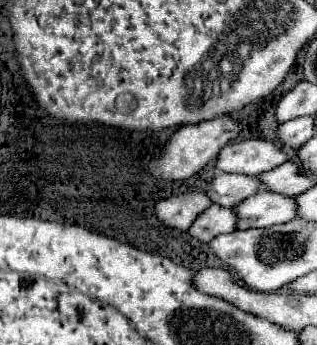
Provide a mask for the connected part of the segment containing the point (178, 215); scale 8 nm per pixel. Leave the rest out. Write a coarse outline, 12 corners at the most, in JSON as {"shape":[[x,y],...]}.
{"shape":[[189,191],[155,203],[163,225],[187,231],[209,205]]}

